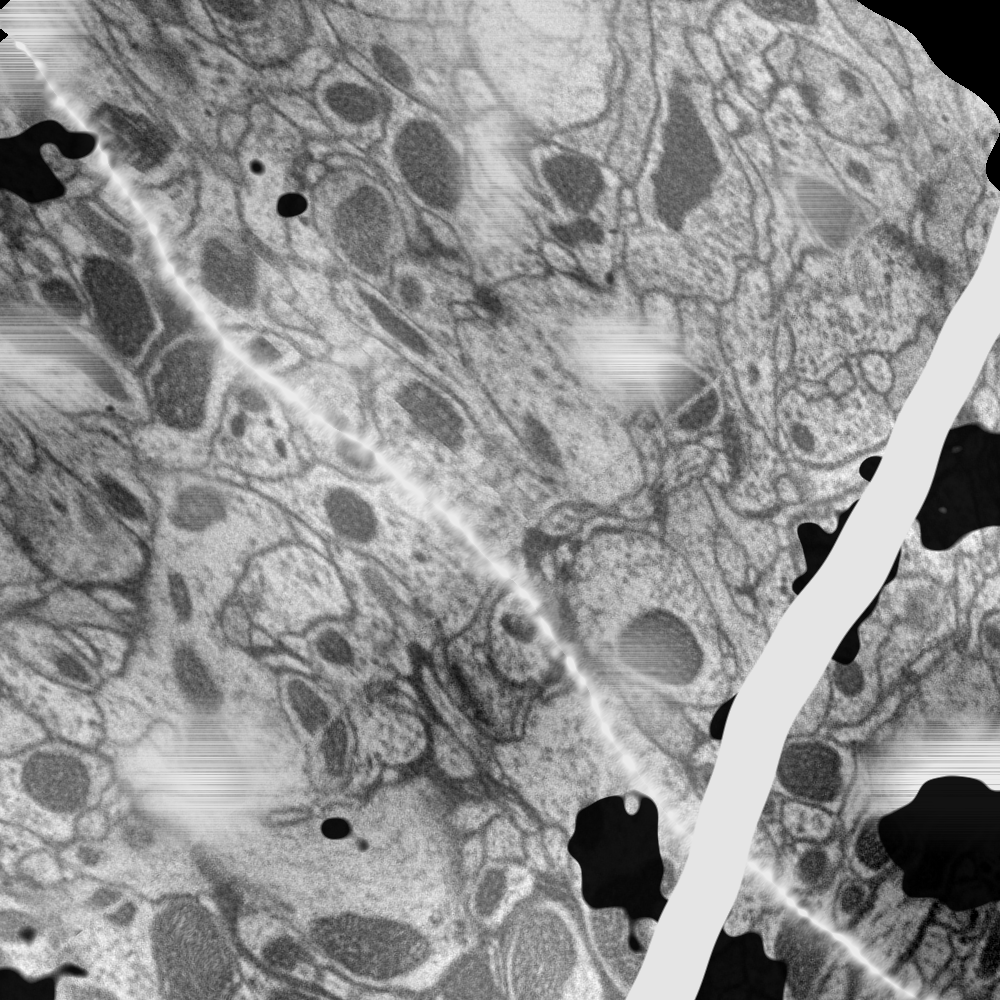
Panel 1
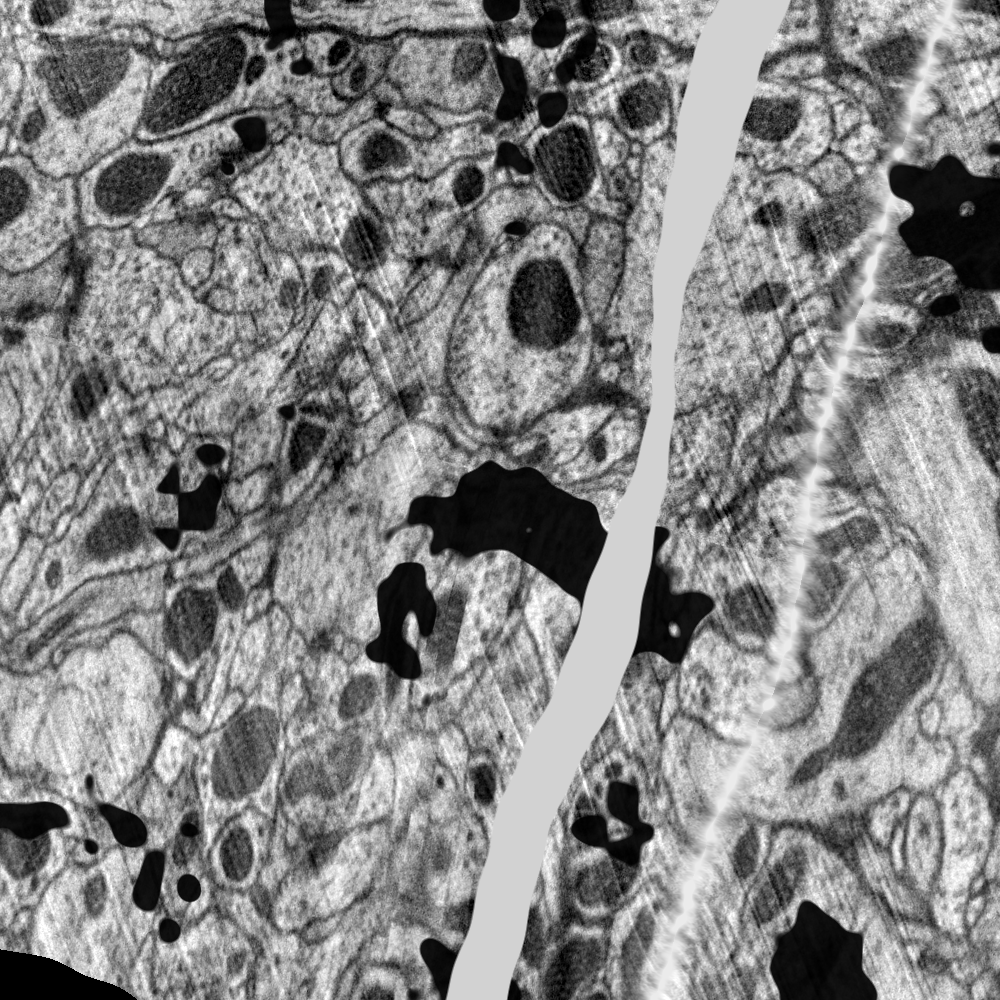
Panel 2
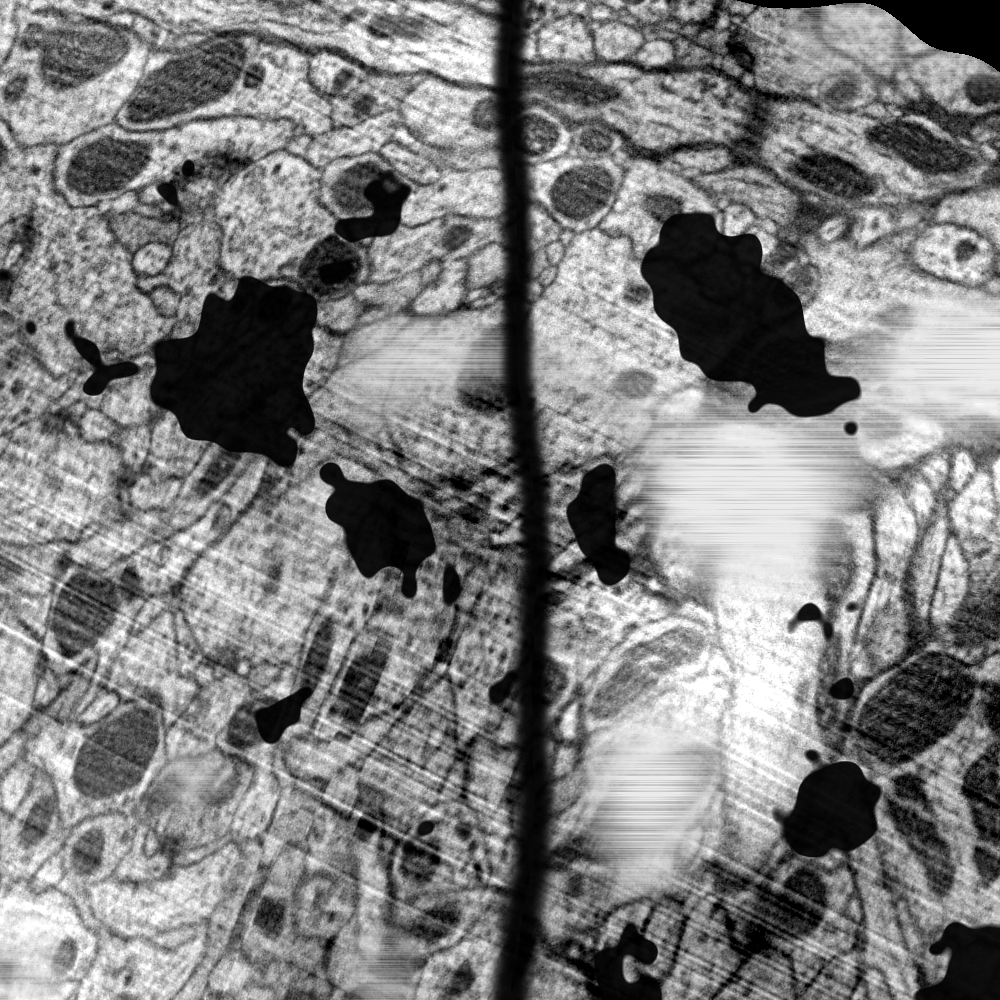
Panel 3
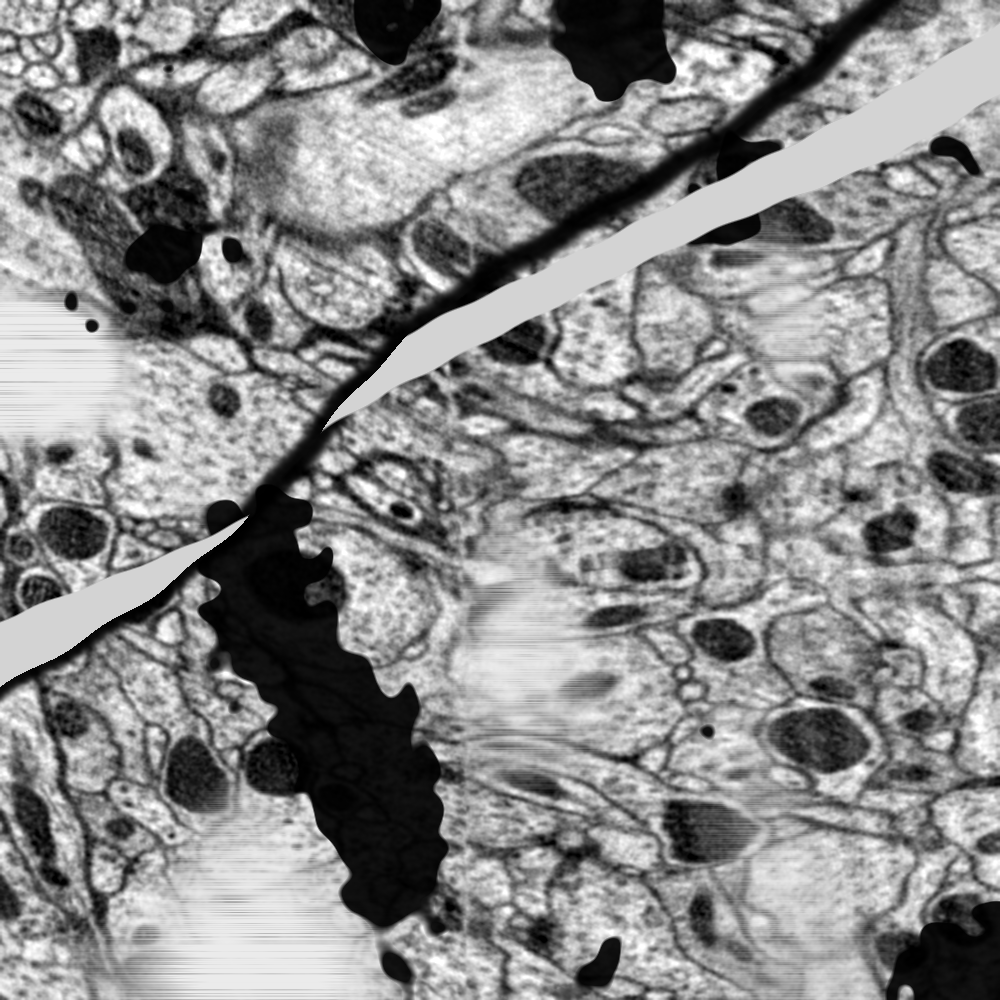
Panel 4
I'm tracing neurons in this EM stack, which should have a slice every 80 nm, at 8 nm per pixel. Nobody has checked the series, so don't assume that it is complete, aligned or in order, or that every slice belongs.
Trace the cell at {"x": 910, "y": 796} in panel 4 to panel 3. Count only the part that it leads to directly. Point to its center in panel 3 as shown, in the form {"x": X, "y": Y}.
{"x": 14, "y": 783}

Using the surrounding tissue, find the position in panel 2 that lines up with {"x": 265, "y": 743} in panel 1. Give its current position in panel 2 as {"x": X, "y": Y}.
{"x": 878, "y": 608}

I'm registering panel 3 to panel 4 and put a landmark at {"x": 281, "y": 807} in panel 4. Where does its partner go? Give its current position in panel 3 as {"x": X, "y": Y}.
{"x": 292, "y": 253}

